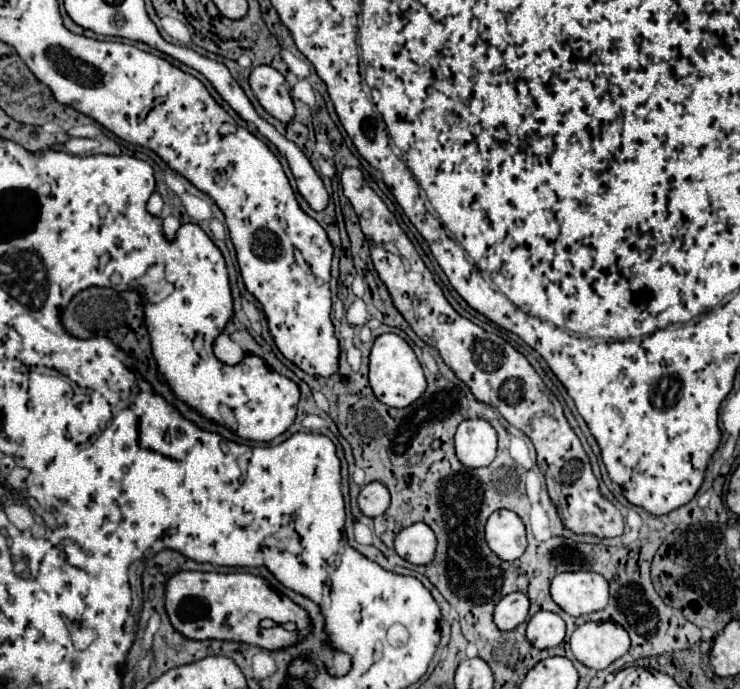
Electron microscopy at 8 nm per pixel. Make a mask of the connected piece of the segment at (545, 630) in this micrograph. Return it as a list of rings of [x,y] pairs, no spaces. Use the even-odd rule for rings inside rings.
[[[538,612],[530,618],[526,636],[534,648],[552,648],[558,646],[564,640],[566,624],[564,620],[554,612]]]

